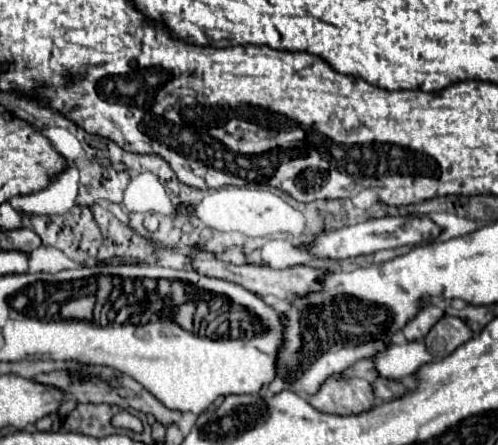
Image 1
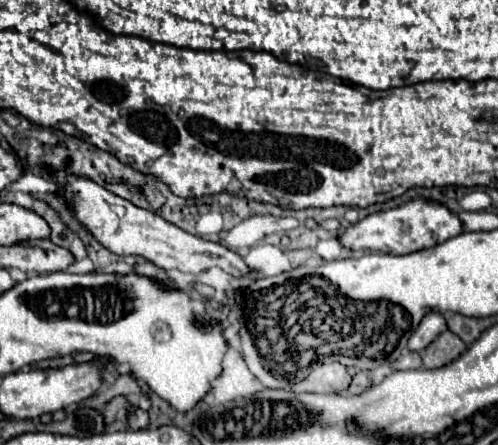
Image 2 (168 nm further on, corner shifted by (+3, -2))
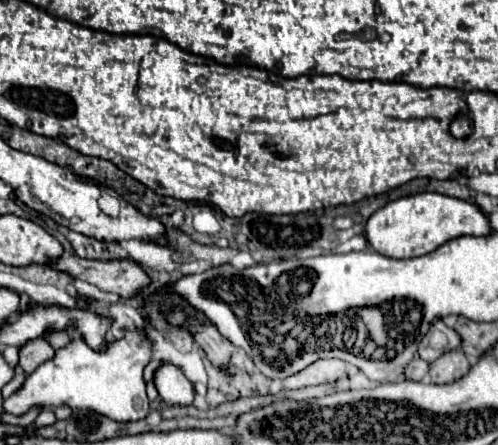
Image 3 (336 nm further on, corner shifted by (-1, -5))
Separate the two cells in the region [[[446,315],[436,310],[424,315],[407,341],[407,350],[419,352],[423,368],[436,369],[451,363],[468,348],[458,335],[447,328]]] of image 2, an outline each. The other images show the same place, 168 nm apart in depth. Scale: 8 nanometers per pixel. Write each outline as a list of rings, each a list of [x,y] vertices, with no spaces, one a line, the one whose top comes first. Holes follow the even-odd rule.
[[[430,310],[430,312],[426,313],[416,330],[408,338],[407,350],[422,352],[424,348],[428,347],[428,344],[432,343],[436,336],[447,328],[445,318],[446,315],[437,313],[436,310]]]
[[[446,328],[428,344],[428,347],[419,352],[419,355],[422,357],[423,368],[436,369],[451,363],[453,359],[465,353],[467,348],[466,343],[458,335]]]

